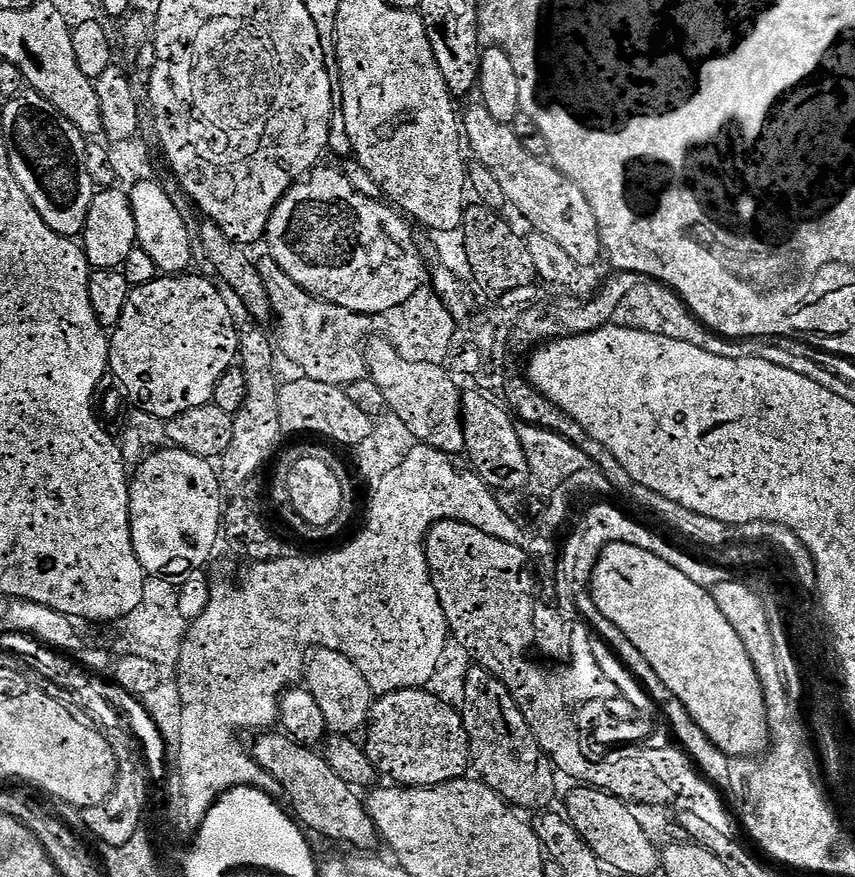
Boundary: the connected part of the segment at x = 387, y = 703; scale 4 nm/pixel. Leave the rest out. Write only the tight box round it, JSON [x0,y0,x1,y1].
[366,688,465,788]

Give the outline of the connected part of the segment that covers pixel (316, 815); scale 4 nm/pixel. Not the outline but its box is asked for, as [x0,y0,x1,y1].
[250,734,371,844]

